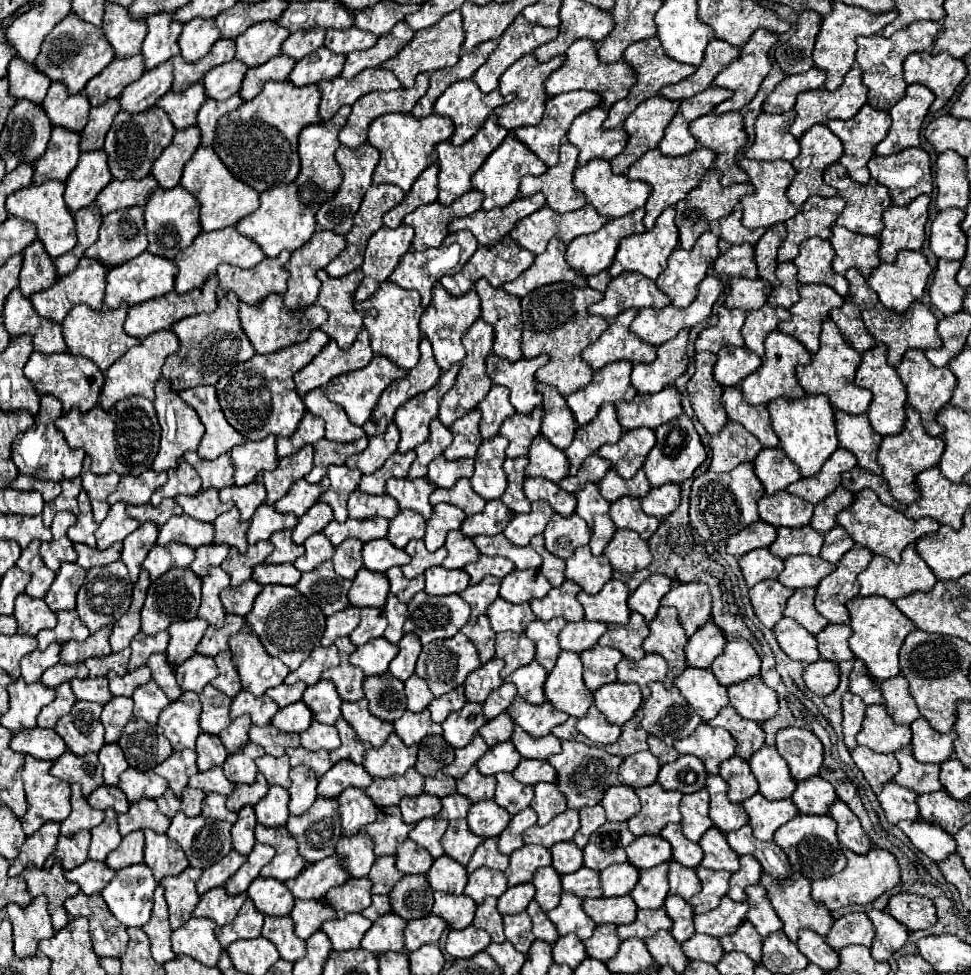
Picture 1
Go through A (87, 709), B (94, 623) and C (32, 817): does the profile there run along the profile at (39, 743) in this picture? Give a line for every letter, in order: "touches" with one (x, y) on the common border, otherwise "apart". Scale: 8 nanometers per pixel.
A: touches (61, 738)
B: apart
C: touches (38, 758)

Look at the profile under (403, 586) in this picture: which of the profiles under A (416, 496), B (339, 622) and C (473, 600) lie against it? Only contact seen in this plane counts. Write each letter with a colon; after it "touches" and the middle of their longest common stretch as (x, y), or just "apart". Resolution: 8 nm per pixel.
A: apart
B: apart
C: apart

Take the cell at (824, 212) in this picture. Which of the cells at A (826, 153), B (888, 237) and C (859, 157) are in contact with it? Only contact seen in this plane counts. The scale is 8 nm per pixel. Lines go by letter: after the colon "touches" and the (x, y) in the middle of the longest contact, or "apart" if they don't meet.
A: touches (817, 195)
B: apart
C: apart

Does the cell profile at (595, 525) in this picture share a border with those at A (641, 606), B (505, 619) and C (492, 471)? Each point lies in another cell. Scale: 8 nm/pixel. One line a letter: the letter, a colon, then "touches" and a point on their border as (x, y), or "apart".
A: apart
B: apart
C: apart

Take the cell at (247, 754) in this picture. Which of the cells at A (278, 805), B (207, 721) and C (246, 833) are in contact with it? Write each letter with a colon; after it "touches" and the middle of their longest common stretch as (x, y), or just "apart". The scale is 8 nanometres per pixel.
A: apart
B: apart
C: apart

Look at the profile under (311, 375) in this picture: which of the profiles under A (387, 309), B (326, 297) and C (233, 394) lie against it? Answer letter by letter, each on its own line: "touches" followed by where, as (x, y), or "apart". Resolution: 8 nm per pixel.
A: touches (369, 339)
B: touches (350, 345)
C: touches (302, 368)

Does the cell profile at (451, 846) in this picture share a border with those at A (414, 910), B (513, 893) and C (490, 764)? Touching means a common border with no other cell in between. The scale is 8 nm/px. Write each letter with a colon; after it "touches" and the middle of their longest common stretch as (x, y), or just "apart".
A: apart
B: apart
C: apart

